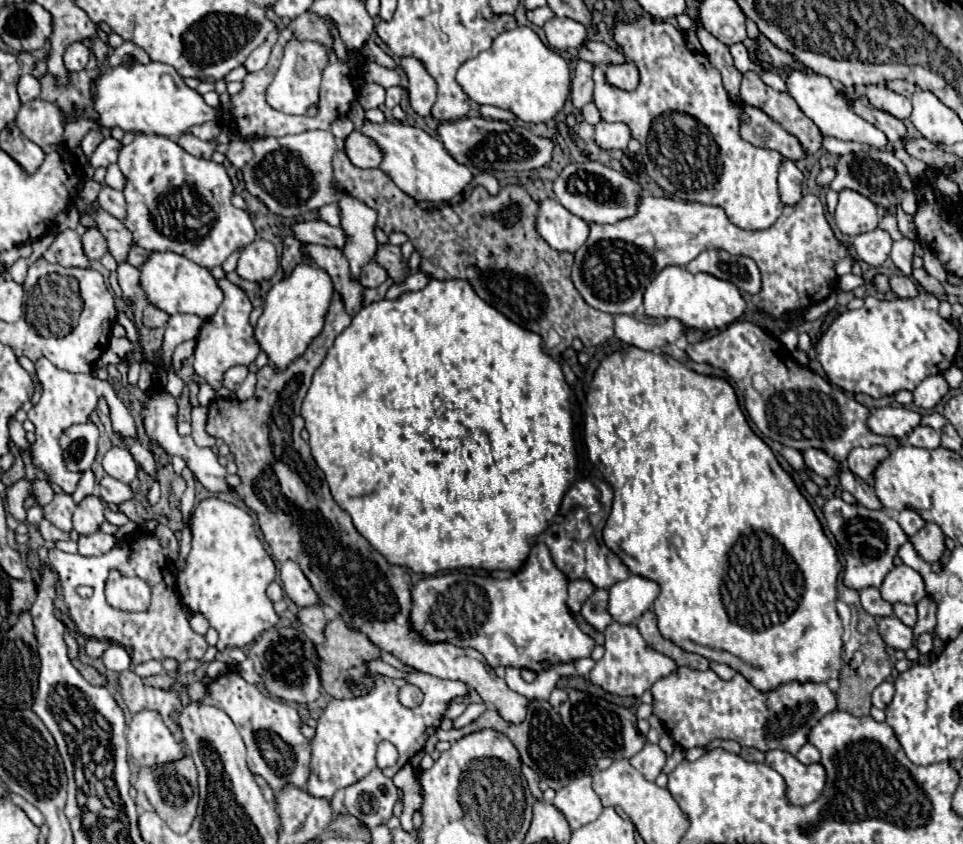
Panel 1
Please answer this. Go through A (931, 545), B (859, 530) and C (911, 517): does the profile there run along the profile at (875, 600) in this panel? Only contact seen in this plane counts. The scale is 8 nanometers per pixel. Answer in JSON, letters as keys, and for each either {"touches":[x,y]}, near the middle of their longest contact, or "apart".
{"A":"apart","B":{"touches":[869,587]},"C":"apart"}

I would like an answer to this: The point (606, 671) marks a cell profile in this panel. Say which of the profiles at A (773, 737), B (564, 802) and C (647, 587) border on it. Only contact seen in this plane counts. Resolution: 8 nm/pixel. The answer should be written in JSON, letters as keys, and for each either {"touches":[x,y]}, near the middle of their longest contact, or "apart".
{"A":{"touches":[663,677]},"B":"apart","C":{"touches":[623,623]}}

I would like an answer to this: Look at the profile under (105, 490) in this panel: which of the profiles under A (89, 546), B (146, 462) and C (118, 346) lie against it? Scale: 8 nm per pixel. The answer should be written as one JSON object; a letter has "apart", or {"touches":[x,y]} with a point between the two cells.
{"A":"apart","B":"apart","C":"apart"}

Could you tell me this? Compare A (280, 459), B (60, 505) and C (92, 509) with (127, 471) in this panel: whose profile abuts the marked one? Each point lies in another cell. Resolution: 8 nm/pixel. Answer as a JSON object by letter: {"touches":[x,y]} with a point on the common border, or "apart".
{"A":"apart","B":"apart","C":"apart"}

